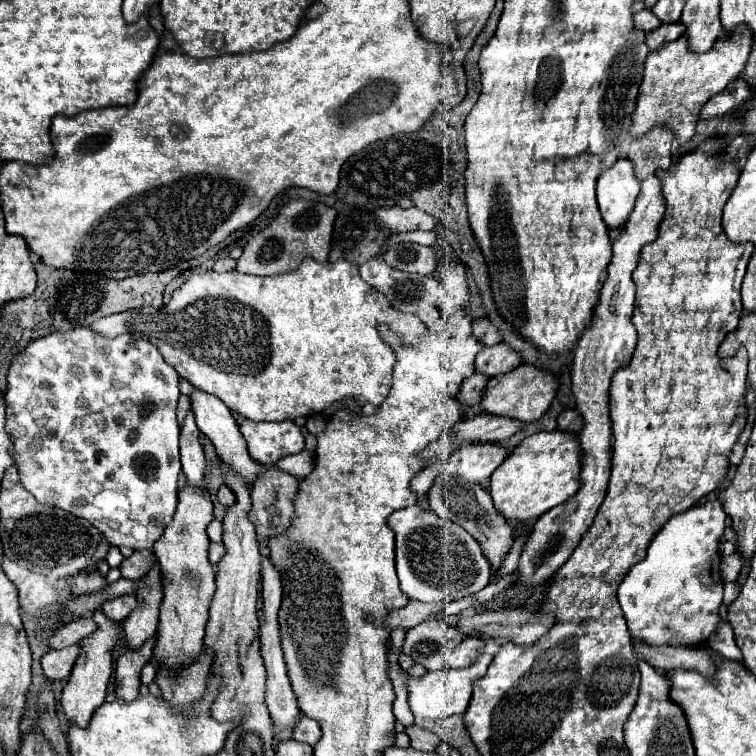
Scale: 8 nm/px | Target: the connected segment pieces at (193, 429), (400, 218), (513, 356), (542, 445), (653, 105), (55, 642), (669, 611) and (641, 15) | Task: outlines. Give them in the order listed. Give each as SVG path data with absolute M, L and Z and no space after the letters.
M189 410L179 436L179 448L181 448L181 464L183 474L193 486L203 486L203 472L205 472L205 456L203 448L199 444L199 428L195 426L195 416Z
M381 208L379 212L375 212L377 222L381 226L385 226L387 230L393 232L409 232L409 230L435 230L435 226L439 224L439 220L419 208Z
M499 342L495 346L485 346L475 360L475 368L481 374L497 376L503 372L509 372L521 364L521 356L505 342Z
M539 432L527 436L495 470L487 492L495 508L515 522L533 522L557 504L563 504L581 488L583 452L579 436L573 432Z
M739 25L739 28L735 28L731 34L723 34L711 50L707 52L693 52L687 44L687 36L679 36L677 40L673 42L667 42L663 44L659 50L655 52L649 52L647 56L647 62L645 62L645 72L643 72L643 80L641 80L641 96L639 96L639 106L635 108L635 114L631 114L633 118L633 124L631 124L631 134L633 136L643 136L645 132L649 132L653 126L665 126L669 128L671 132L675 132L679 136L681 142L687 142L693 138L695 134L695 124L699 120L699 112L701 108L709 102L711 96L723 92L723 88L727 88L727 84L731 84L739 74L741 70L745 68L747 60L749 60L749 54L753 50L753 33L747 25Z
M93 618L73 620L73 622L65 624L61 630L57 630L55 636L49 638L49 646L51 648L67 648L71 644L81 644L95 630L97 630L97 624Z
M719 500L695 506L667 522L647 550L647 558L635 564L619 584L617 596L623 608L629 632L647 644L705 644L719 624L719 606L723 600L723 580L719 572L719 538L725 530L725 510Z
M643 8L643 10L639 10L637 14L635 14L635 28L639 28L639 30L645 30L645 32L651 32L651 30L655 30L661 22L659 22L659 18L655 18L655 14L653 14L653 10L647 10L647 8Z

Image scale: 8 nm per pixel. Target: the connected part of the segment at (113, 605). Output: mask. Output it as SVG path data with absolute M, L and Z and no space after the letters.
M123 594L123 596L111 598L111 600L103 602L103 606L101 606L103 614L113 622L123 622L133 608L135 608L135 596L133 594Z

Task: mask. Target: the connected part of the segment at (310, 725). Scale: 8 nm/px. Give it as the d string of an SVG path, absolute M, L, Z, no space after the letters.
M303 714L299 718L295 730L293 730L293 738L299 740L299 742L307 742L307 744L313 746L313 744L317 744L319 736L321 736L321 728L319 728L317 720L313 720L313 718L309 718L309 716Z

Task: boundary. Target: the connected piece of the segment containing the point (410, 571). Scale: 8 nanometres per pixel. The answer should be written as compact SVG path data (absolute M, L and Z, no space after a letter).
M419 506L403 508L391 514L389 526L395 532L395 562L397 562L397 576L401 582L401 590L411 598L419 602L441 602L441 600L461 600L465 596L473 596L475 592L483 590L491 580L491 568L485 560L481 546L477 540L463 530L461 526L455 526L455 522L439 518L431 510L421 510Z

